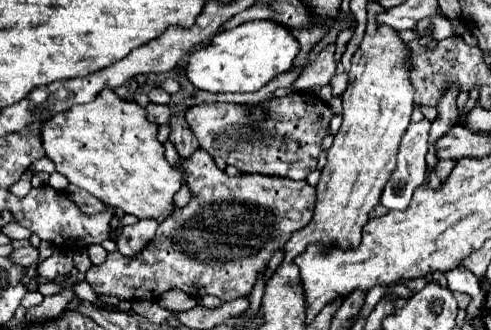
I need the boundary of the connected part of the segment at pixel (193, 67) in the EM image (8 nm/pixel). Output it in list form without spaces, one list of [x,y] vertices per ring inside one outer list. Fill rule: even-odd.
[[[251,20],[213,36],[211,44],[191,54],[187,78],[207,92],[257,92],[275,76],[291,70],[299,42],[291,30],[273,20]]]

